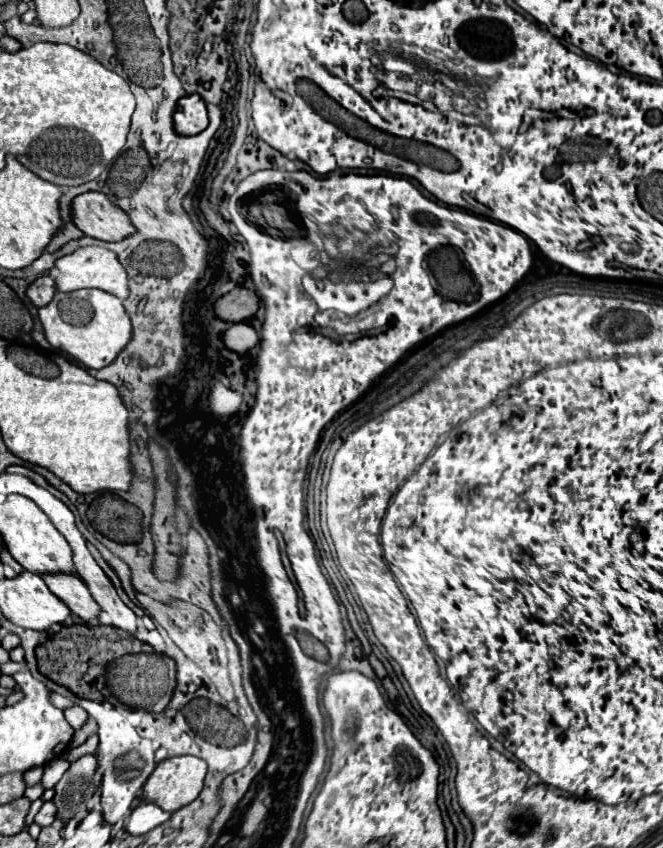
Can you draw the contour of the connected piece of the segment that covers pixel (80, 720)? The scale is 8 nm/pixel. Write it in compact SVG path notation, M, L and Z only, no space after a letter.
M73 706L73 708L65 710L65 718L73 728L81 728L87 720L87 712L81 706Z

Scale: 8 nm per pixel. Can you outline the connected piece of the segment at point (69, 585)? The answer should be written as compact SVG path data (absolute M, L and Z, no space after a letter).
M45 574L45 584L53 588L55 596L59 596L73 614L83 618L85 622L91 622L99 616L101 608L95 602L95 598L89 594L85 582L79 576L71 574Z

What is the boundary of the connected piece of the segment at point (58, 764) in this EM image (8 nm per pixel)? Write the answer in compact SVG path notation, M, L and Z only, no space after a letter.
M55 758L55 760L51 760L45 766L47 768L43 772L43 786L45 788L53 788L61 780L61 776L65 774L65 770L69 768L69 762L65 758Z

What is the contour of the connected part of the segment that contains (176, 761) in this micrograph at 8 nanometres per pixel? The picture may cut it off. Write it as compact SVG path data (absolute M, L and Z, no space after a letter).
M197 756L165 758L145 782L143 800L175 812L199 796L205 774L207 764Z

